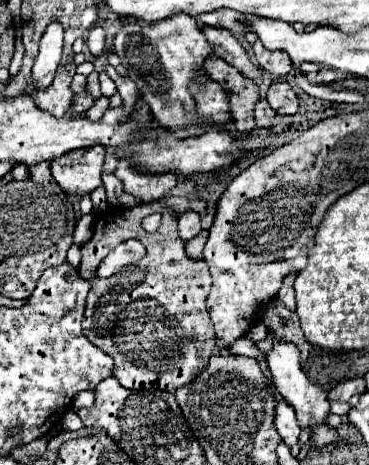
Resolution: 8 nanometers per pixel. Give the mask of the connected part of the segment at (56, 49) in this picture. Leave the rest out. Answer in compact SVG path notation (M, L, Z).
M54 21L46 27L46 33L40 39L40 53L32 69L34 83L38 87L48 87L54 79L54 71L60 65L60 57L62 57L62 37L64 37L64 31Z

